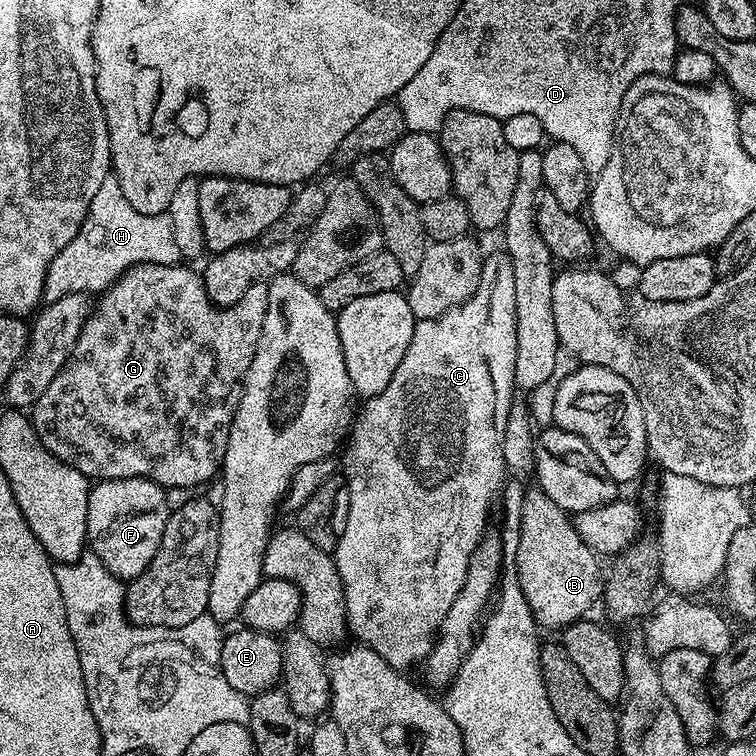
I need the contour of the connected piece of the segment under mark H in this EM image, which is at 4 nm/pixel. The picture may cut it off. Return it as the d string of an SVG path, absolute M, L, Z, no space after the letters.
M110 174L102 178L102 186L98 194L94 194L94 202L90 202L88 217L82 222L78 234L50 264L44 283L44 300L66 298L66 294L75 292L100 294L136 264L178 264L181 260L168 215L138 214L138 210L126 202L118 178Z

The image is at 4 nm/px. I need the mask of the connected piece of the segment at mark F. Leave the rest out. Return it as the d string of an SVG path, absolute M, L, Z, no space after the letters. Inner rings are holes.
M141 476L102 480L88 489L88 538L91 555L96 556L121 582L137 580L160 549L162 534L170 515L166 491Z

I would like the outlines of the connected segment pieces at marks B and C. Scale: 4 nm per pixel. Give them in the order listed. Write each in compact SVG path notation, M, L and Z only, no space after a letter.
M538 486L527 487L522 504L520 526L520 544L516 554L518 580L524 596L533 612L539 627L563 630L566 625L585 619L587 612L603 595L602 572L600 576L599 560L592 548L586 546L578 534L572 519L564 509L557 506Z
M504 250L498 252L488 252L484 258L482 266L482 278L478 282L478 290L465 304L459 304L454 310L450 310L446 314L442 314L436 320L417 320L414 326L414 338L410 338L410 346L406 346L406 354L402 358L402 362L398 362L398 370L394 370L394 378L390 378L390 386L386 386L386 390L382 390L382 394L377 396L369 396L363 401L364 404L359 405L358 411L355 413L352 421L351 429L346 437L346 443L343 445L342 453L344 452L344 464L342 460L342 480L346 485L346 496L348 492L348 513L344 516L344 528L339 529L336 537L336 546L334 549L334 559L336 561L336 569L340 575L340 581L344 583L344 609L348 615L348 626L351 635L355 637L359 643L364 644L368 648L373 648L378 655L386 658L386 662L390 662L390 666L401 670L409 670L415 666L423 665L427 660L432 645L435 644L437 635L442 626L442 618L446 618L446 610L450 610L450 606L454 606L454 598L458 598L458 590L462 590L462 582L466 582L466 570L470 566L470 558L472 552L480 545L480 541L484 539L488 528L488 511L492 508L492 503L497 503L498 497L502 492L502 485L505 481L505 465L503 458L503 438L506 430L507 415L510 414L510 406L514 397L515 384L515 358L516 347L518 346L518 334L516 333L516 319L514 318L514 266L512 261L508 259L508 254Z

